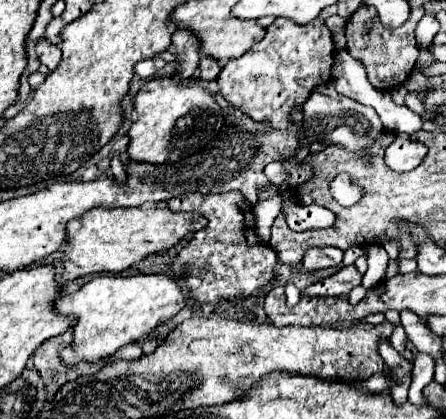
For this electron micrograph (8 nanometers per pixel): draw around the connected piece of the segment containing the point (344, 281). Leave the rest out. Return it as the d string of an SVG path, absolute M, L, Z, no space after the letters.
M349 265L349 267L339 269L335 275L307 287L307 293L311 293L311 295L335 295L335 297L349 295L349 291L353 287L361 285L361 279L363 279L363 275L357 271L357 267Z

